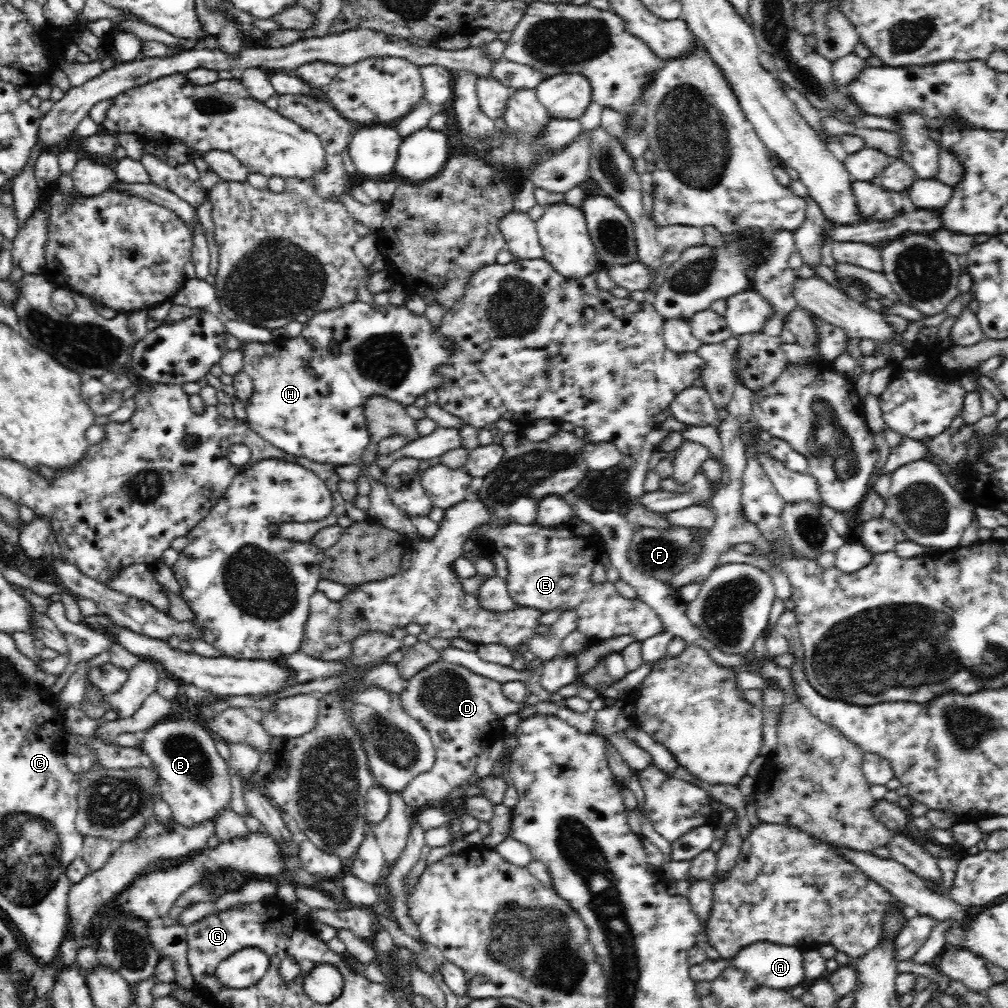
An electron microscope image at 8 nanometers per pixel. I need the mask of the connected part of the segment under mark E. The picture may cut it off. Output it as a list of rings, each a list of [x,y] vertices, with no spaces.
[[[491,521],[472,528],[468,538],[474,542],[486,539],[504,557],[508,569],[505,579],[508,595],[520,607],[546,611],[576,608],[577,630],[596,640],[620,637],[624,641],[642,642],[662,630],[663,622],[659,614],[642,599],[620,596],[614,583],[608,580],[598,584],[590,582],[596,564],[593,546],[588,543],[587,537],[577,537],[568,526],[548,529],[536,523],[504,525]]]

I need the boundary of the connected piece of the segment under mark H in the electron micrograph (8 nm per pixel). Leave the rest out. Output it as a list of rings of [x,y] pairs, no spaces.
[[[356,301],[347,304],[345,307],[334,310],[324,311],[309,318],[303,323],[302,331],[298,336],[297,342],[282,343],[277,341],[277,335],[268,342],[237,342],[232,346],[242,353],[243,372],[252,380],[253,392],[251,396],[245,400],[245,412],[247,420],[250,423],[250,429],[254,430],[262,439],[270,442],[275,448],[288,454],[304,457],[314,462],[328,462],[330,464],[354,465],[358,458],[362,457],[363,451],[369,444],[369,433],[367,432],[366,419],[364,419],[364,404],[370,396],[382,395],[396,402],[400,402],[404,406],[413,404],[417,397],[424,397],[430,390],[435,390],[442,380],[435,376],[435,369],[438,369],[446,360],[446,356],[450,354],[450,339],[442,337],[438,330],[430,327],[430,321],[425,315],[416,317],[412,315],[404,306],[385,306],[372,307],[368,304]]]

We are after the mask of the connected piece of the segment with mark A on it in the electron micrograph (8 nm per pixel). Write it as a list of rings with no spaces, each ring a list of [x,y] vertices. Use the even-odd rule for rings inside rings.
[[[752,943],[730,961],[732,966],[747,972],[758,984],[769,988],[793,988],[805,978],[803,952],[790,945]]]

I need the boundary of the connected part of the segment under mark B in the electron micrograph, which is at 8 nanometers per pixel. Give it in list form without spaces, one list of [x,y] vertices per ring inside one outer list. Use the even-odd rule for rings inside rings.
[[[166,719],[144,731],[143,751],[152,759],[159,772],[160,794],[169,805],[174,822],[192,828],[216,818],[226,810],[230,802],[230,774],[228,766],[214,745],[216,738],[200,721]]]

